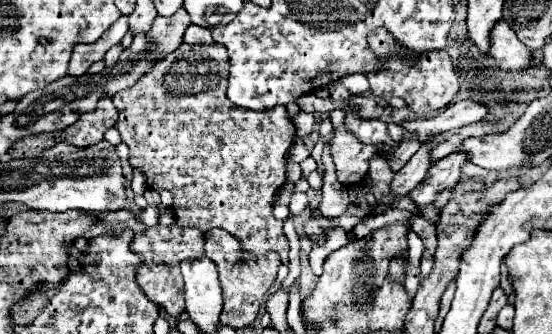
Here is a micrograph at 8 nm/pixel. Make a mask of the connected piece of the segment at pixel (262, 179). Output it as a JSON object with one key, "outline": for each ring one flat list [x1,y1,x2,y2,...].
{"outline":[[182,42,178,50,170,52,170,56,142,76,138,84,112,98,120,114,114,128,130,148,130,166,146,176,146,184,156,192,172,192,172,210,180,228,198,228,202,232,222,228,232,234,244,250,256,254,274,250,284,256,288,252,288,238,284,236,282,222,272,216,272,204,280,186,286,182,286,154,294,142,294,124,286,108,255,111,230,104,226,86,228,50,216,42,210,46,190,46]]}

